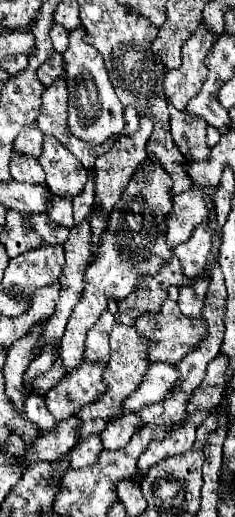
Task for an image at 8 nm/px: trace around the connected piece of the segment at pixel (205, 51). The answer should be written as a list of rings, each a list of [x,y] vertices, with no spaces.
[[[198,28],[182,46],[180,68],[166,72],[164,90],[178,110],[186,110],[188,100],[202,88],[202,80],[206,80],[206,56],[210,56],[210,44],[214,40],[218,40],[214,32],[202,32]]]

